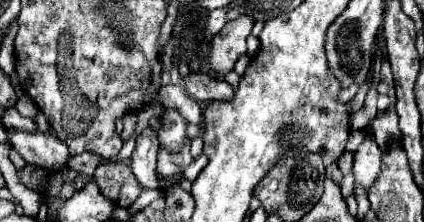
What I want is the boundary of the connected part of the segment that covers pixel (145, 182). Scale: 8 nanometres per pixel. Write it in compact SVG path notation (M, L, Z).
M144 129L136 139L136 149L132 153L132 173L136 175L142 189L160 189L156 179L156 155L158 155L158 137L154 131Z

